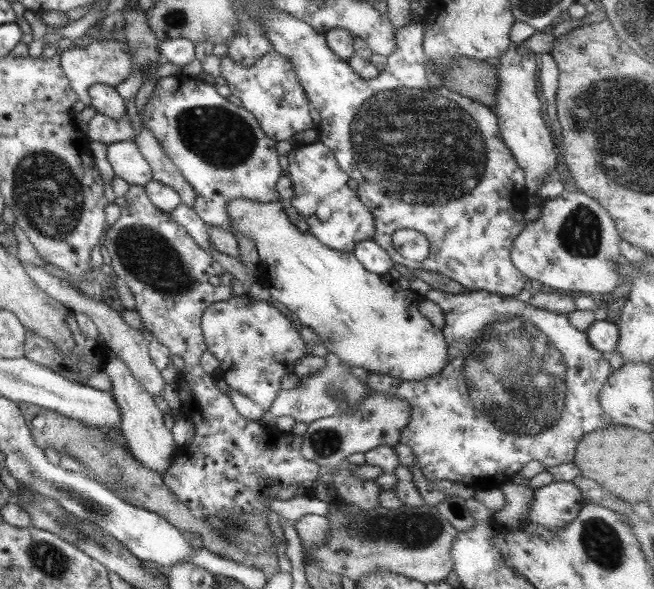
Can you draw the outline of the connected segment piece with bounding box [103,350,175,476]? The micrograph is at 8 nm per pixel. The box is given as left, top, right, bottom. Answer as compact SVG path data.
M110 350L106 353L107 358L103 371L111 380L110 393L119 408L120 434L125 439L125 449L144 468L163 476L163 473L172 465L175 456L169 422L163 418L162 412L155 407L152 396L134 376L131 376L129 369L121 362L121 359Z

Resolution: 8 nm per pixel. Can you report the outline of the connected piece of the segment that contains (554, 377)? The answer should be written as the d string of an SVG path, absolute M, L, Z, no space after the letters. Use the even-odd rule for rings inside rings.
M436 289L427 290L424 297L429 302L434 302L440 312L443 313L443 326L440 328L445 344L447 345L446 363L443 368L434 375L424 379L401 380L391 378L389 375L375 374L367 372L361 379L369 391L383 391L394 397L402 398L409 403L409 423L401 430L399 443L408 446L415 457L415 464L427 481L451 481L461 482L467 488L474 492L481 490L498 489L498 483L511 482L514 475L521 471L523 464L529 460L541 462L545 471L554 466L572 462L574 451L582 437L597 429L610 428L611 422L605 411L599 406L598 394L601 387L605 384L611 368L607 363L607 355L595 350L588 341L586 334L573 327L565 314L555 314L549 310L541 310L531 306L527 301L519 301L513 297L504 297L503 295L493 294L484 290L472 290L458 294L447 293Z

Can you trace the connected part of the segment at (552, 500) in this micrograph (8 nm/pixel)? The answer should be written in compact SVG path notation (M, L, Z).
M554 482L533 490L526 519L547 530L559 530L567 526L584 504L581 493L573 482Z

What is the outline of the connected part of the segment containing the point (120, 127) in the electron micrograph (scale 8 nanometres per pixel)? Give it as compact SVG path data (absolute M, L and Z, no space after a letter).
M125 110L125 114L118 119L107 118L105 115L96 113L88 122L85 136L89 141L108 145L114 142L134 140L135 133Z

